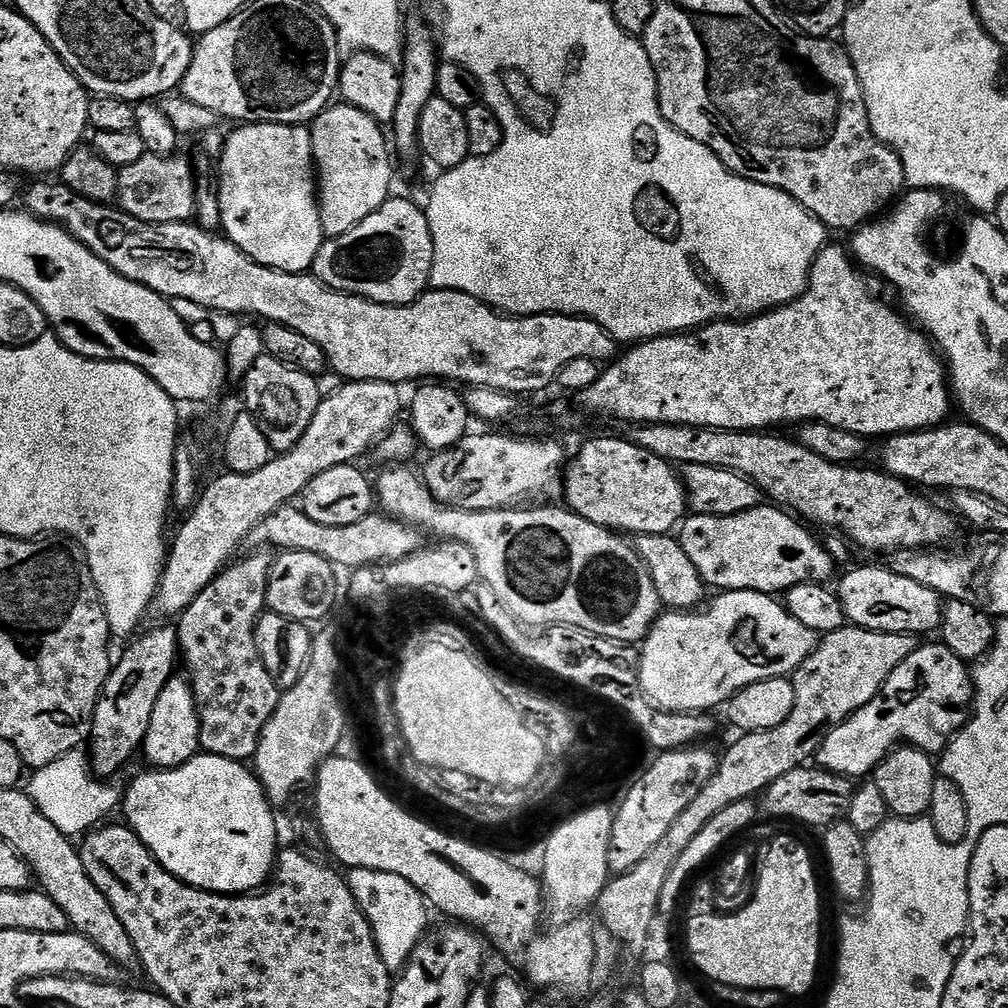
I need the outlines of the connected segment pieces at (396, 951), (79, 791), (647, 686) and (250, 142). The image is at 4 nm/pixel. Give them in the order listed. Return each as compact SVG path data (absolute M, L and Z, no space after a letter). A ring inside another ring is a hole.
M354 868L347 873L346 879L358 906L370 922L378 954L382 954L382 962L386 962L389 972L399 973L406 961L412 957L412 952L429 927L430 908L424 895L414 886L410 886L406 878L398 878L398 874L382 870Z
M83 747L62 754L50 766L42 766L31 773L26 791L32 800L69 838L80 838L93 831L101 822L107 821L112 811L117 811L122 796L111 788L111 783L101 782L93 772L90 756ZM32 776L32 781L31 780ZM100 820L100 821L99 821ZM77 836L77 837L76 837Z
M738 590L721 591L717 596L720 597L703 610L665 611L644 637L639 649L640 686L657 709L666 712L707 713L712 710L708 708L727 705L735 692L754 682L779 676L791 677L796 668L802 666L804 659L816 649L817 633L802 626L802 622L791 616L781 601L780 604L776 601L779 599L775 595Z
M244 124L233 128L220 164L218 160L223 235L262 266L307 273L326 239L320 221L311 131L299 124Z

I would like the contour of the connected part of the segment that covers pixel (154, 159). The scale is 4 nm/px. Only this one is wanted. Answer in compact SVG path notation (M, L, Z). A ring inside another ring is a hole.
M146 154L138 162L123 165L118 172L118 204L134 218L151 224L178 224L188 222L196 215L196 176L191 163L188 164L180 154L154 156Z

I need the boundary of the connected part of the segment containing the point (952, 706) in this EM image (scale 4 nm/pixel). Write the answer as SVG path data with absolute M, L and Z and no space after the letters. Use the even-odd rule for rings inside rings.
M943 642L935 643L921 643L917 646L914 654L910 654L910 658L906 658L906 662L902 662L902 666L894 670L894 674L890 674L890 678L884 683L884 691L879 696L862 706L862 710L853 714L846 723L830 730L814 757L819 767L835 776L868 778L895 748L911 746L929 754L943 752L949 739L963 730L968 723L974 703L974 689L969 665L960 660L958 654L954 654L954 650L947 648Z

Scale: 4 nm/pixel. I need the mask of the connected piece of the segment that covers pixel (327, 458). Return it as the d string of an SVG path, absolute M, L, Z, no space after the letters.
M354 380L341 383L337 392L332 392L323 397L310 422L306 434L289 452L273 455L262 470L254 470L254 474L238 474L237 472L225 471L224 476L217 480L207 481L206 487L201 491L194 507L187 513L184 525L176 532L176 541L171 541L166 552L164 572L160 575L160 585L156 591L156 597L152 600L151 615L179 617L186 611L190 602L214 582L219 572L228 567L230 561L237 555L236 550L240 543L247 541L248 535L254 531L261 522L274 514L274 510L291 505L292 500L303 493L304 488L318 474L326 474L326 470L334 470L334 466L352 464L367 450L368 447L379 445L380 441L397 427L400 416L400 392L401 389L395 384L386 382L374 382L373 380Z

